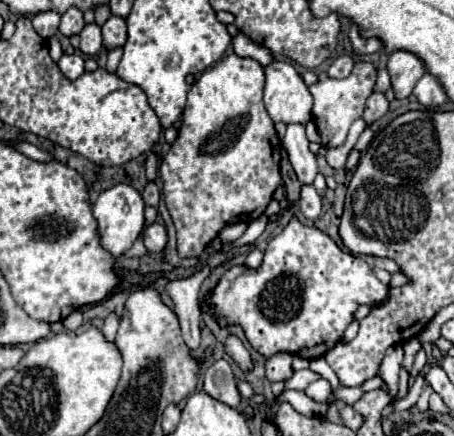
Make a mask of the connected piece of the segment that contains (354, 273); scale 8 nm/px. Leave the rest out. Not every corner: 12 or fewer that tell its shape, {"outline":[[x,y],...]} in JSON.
{"outline":[[291,218],[205,296],[265,358],[315,360],[389,288]]}

